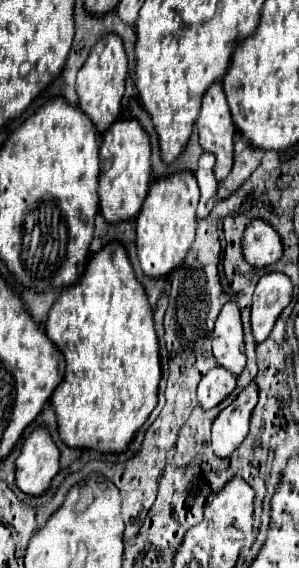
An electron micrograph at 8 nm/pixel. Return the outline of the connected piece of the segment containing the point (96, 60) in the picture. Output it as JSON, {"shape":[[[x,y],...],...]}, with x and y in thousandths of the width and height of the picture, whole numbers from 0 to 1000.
{"shape":[[[388,60],[348,63],[294,95],[281,116],[261,127],[254,137],[254,162],[261,162],[261,187],[274,197],[301,204],[328,232],[355,232],[401,204],[401,176],[415,165],[415,141],[421,141],[421,92],[408,67]]]}

